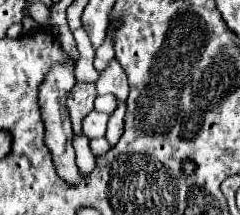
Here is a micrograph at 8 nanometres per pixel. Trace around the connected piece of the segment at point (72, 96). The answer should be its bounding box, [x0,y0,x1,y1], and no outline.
[69,83,97,133]

